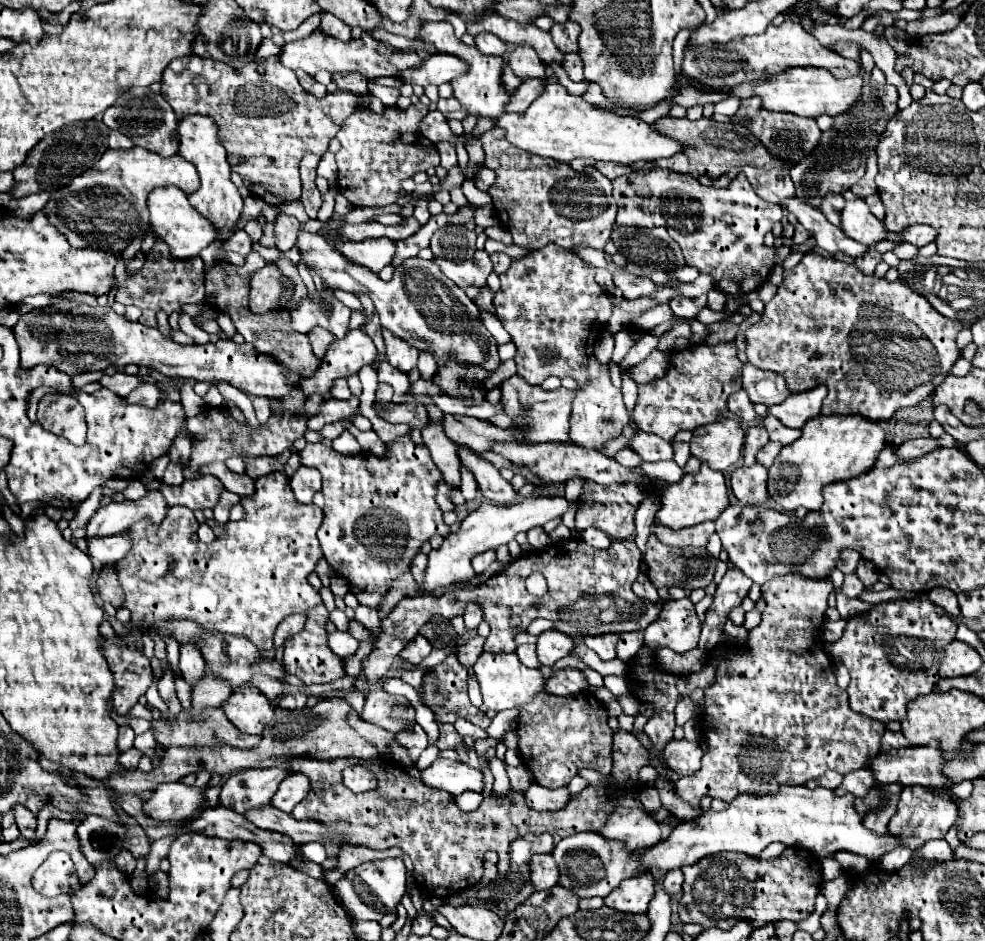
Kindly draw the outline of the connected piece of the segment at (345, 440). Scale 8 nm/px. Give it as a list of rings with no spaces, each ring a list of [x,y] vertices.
[[[344,430],[344,432],[342,432],[342,434],[332,442],[332,448],[338,450],[338,452],[344,452],[344,454],[350,454],[350,456],[362,452],[358,440],[356,440],[348,430]]]

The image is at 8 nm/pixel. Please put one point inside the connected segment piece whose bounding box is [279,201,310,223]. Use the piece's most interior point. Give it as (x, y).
(296, 209)

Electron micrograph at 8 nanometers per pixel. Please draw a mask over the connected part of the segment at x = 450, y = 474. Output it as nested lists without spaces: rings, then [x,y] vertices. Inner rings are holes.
[[[420,396],[420,404],[426,406],[427,413],[430,414],[430,424],[422,428],[422,438],[424,446],[430,450],[432,460],[436,462],[438,470],[442,472],[442,478],[448,486],[458,488],[460,486],[460,462],[456,454],[456,444],[444,434],[444,413],[434,406],[430,396]]]

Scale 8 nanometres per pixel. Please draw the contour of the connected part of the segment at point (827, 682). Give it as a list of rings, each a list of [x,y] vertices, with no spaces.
[[[798,574],[772,578],[762,586],[766,610],[762,612],[760,626],[748,632],[748,640],[740,648],[710,658],[716,664],[716,678],[714,684],[704,690],[702,708],[702,732],[708,750],[702,756],[702,768],[692,776],[682,776],[678,780],[676,788],[684,802],[698,806],[700,798],[706,794],[724,800],[726,804],[740,794],[774,794],[780,786],[802,786],[808,780],[822,776],[826,770],[850,774],[868,766],[868,762],[878,756],[886,726],[850,710],[848,694],[838,688],[832,660],[820,638],[832,590],[834,584],[830,580],[810,580]]]

